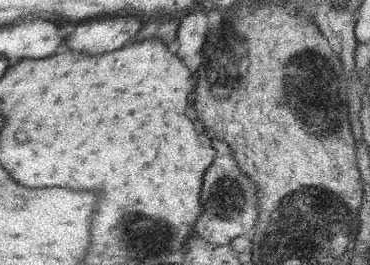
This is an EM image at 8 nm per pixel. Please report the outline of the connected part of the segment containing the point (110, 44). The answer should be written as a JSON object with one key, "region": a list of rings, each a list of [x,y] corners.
{"region":[[[134,16],[86,22],[72,28],[70,34],[62,40],[62,44],[66,46],[66,50],[82,50],[86,54],[104,54],[124,46],[124,42],[138,32],[142,23]]]}

